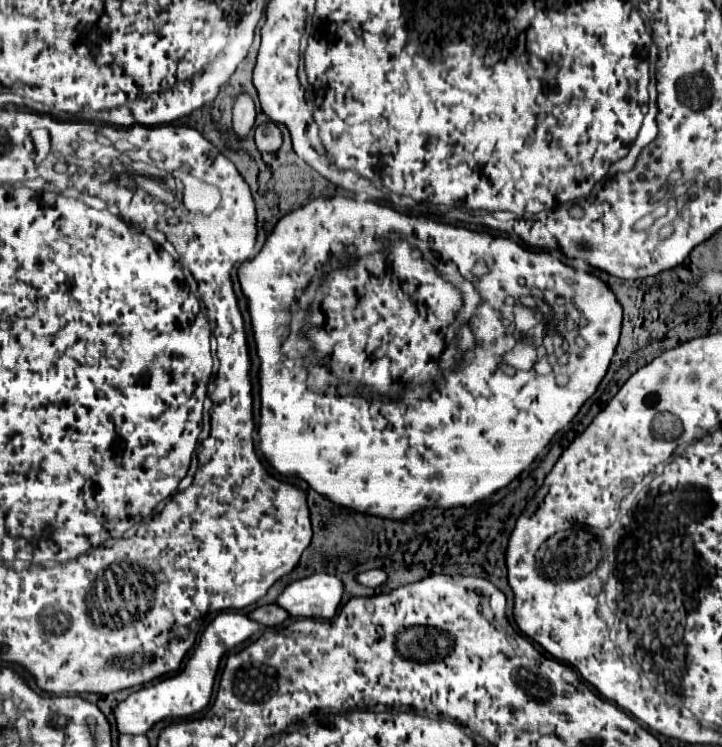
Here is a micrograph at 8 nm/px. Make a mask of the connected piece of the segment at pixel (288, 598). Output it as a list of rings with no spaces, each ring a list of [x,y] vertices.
[[[312,574],[284,588],[276,604],[294,618],[334,618],[344,594],[340,578],[330,574]]]

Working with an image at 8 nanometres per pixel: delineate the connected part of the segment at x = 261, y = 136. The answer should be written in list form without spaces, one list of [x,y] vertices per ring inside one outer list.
[[[264,122],[256,126],[254,140],[260,152],[276,152],[282,146],[282,132],[274,122]]]

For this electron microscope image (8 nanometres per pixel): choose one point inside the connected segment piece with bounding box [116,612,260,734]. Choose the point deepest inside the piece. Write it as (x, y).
(188, 692)

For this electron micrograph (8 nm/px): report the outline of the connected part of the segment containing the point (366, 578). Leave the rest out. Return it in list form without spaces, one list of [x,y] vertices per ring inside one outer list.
[[[368,570],[368,572],[360,572],[358,574],[358,582],[362,584],[362,586],[368,586],[368,588],[378,588],[378,586],[382,586],[384,582],[386,582],[386,572],[384,570]]]

